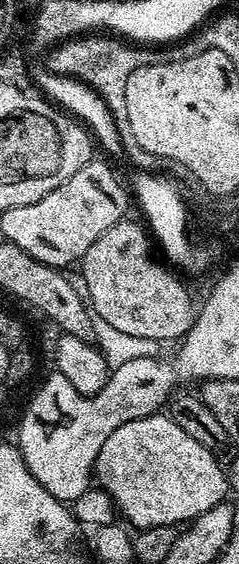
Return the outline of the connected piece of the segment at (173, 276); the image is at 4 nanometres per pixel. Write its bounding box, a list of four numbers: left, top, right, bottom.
[81,220,197,344]

